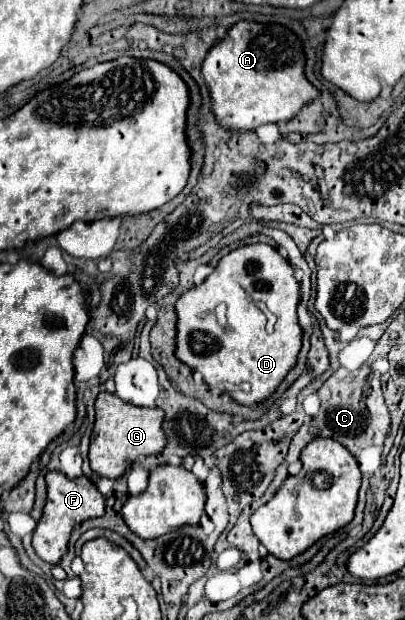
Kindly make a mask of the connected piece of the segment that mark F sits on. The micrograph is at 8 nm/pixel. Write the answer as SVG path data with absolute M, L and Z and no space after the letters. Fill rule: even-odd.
M48 473L46 485L48 485L48 501L46 501L46 507L44 507L44 515L38 521L38 527L34 531L32 545L34 545L40 559L48 561L50 565L58 565L62 555L68 549L72 529L86 519L102 517L104 509L106 509L106 497L84 475L70 479L64 473Z

